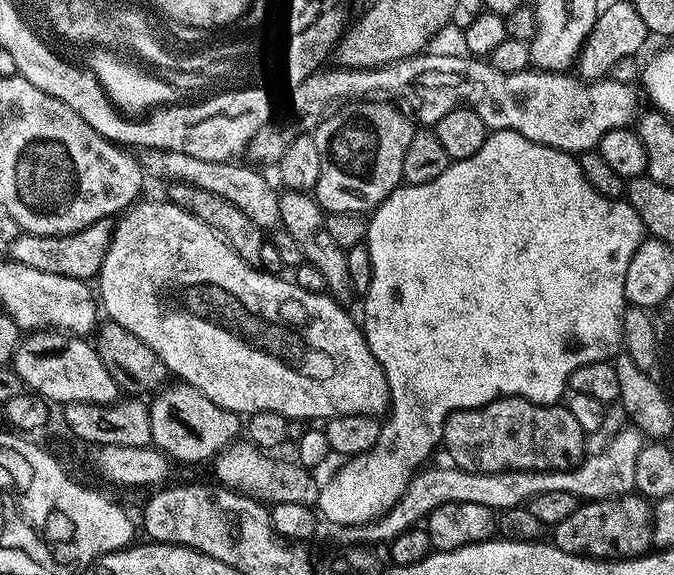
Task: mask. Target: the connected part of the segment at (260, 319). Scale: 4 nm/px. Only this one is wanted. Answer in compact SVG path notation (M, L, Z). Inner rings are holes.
M161 202L161 204L137 203L127 209L115 221L112 229L112 244L108 247L106 258L100 267L98 283L98 300L102 305L102 312L107 319L114 321L118 326L130 330L134 338L142 338L158 358L167 366L169 373L177 381L189 384L191 388L198 389L210 402L214 402L220 408L225 408L237 414L251 414L253 412L273 412L282 414L289 420L307 420L309 422L327 422L336 416L346 414L358 414L359 416L383 417L389 411L388 379L370 346L364 337L363 327L356 324L348 317L348 312L331 295L319 292L307 292L302 290L291 279L283 280L280 274L265 272L259 267L248 264L230 245L219 236L210 226L206 226L194 214L186 214L178 206Z

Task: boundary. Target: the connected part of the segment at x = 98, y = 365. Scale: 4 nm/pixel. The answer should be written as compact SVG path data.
M36 330L25 335L16 345L10 366L18 378L22 378L25 389L37 392L56 406L112 404L122 392L114 378L110 378L110 370L87 339L59 330Z

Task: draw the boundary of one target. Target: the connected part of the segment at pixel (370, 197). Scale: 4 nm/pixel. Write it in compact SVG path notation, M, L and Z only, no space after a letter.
M364 98L359 102L345 103L331 113L331 115L333 114L332 117L329 115L315 125L314 135L318 142L318 154L322 154L322 170L318 174L314 195L325 213L371 213L379 208L381 202L395 188L401 187L404 178L402 174L402 158L406 155L406 146L410 146L414 125L408 121L406 113L399 112L394 105L383 104L380 100L383 99Z

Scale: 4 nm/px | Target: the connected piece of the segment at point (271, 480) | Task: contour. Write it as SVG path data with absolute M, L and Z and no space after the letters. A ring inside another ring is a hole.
M238 440L230 444L215 459L216 476L215 479L223 486L240 491L245 496L250 496L266 504L281 504L282 502L302 502L303 505L315 505L318 494L320 493L320 484L318 480L311 478L313 476L309 469L301 467L298 462L290 460L278 460L272 458L271 453L256 447L246 440Z

